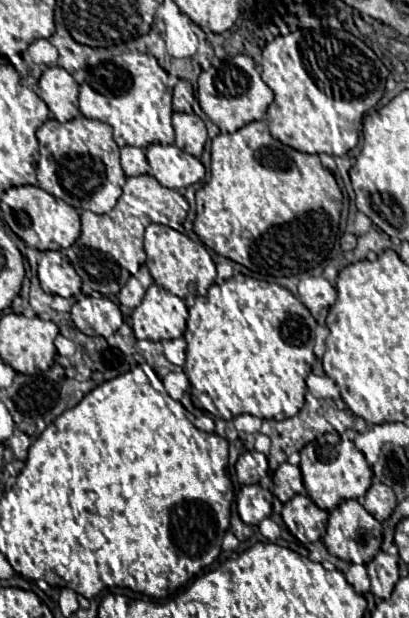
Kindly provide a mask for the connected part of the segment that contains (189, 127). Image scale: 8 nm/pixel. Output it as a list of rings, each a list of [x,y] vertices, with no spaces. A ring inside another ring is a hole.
[[[175,112],[173,128],[175,128],[175,146],[179,146],[181,150],[187,150],[187,154],[195,154],[195,158],[199,158],[203,152],[205,140],[207,140],[207,130],[205,130],[203,120],[195,114]]]

